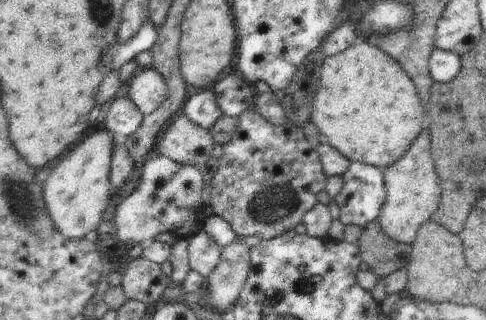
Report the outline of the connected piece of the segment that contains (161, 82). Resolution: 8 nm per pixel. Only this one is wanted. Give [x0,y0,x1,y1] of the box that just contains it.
[123,68,167,115]

